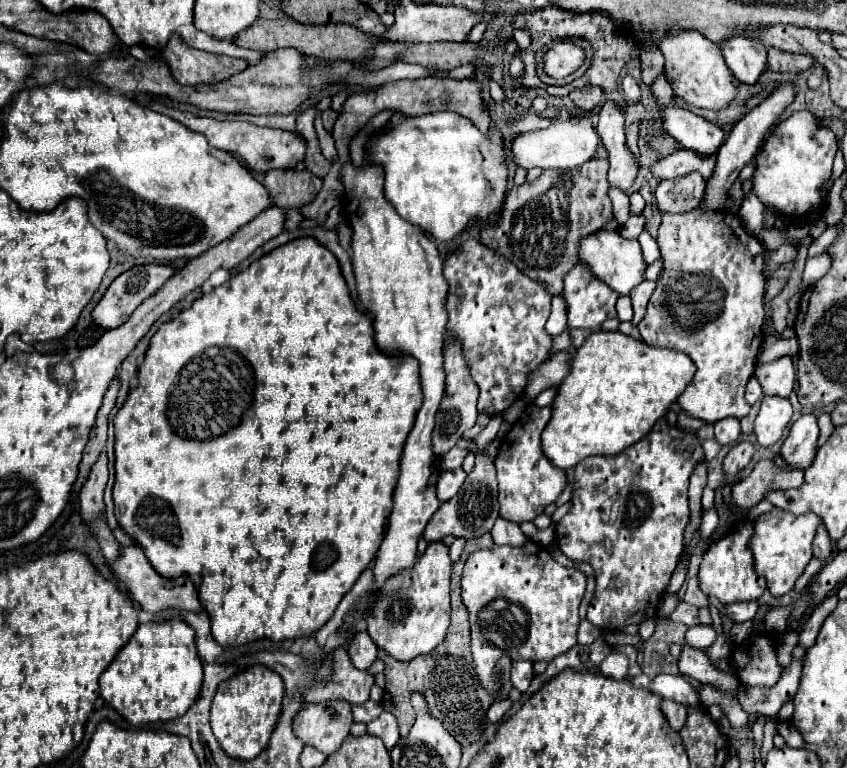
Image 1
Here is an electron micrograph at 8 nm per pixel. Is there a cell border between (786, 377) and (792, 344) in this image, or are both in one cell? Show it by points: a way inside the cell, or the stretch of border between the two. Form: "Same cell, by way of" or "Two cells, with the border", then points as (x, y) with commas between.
Two cells, with the border (757, 366), (769, 364), (769, 362), (775, 361), (776, 359), (779, 359), (783, 356), (790, 356), (791, 358), (794, 358)

